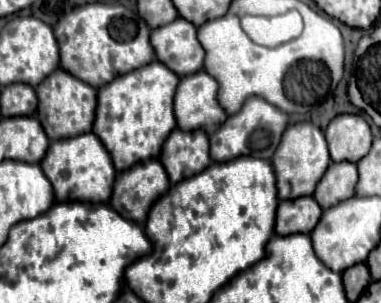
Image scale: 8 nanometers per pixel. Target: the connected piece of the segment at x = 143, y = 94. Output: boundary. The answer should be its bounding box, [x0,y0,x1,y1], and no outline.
[93,60,179,172]

